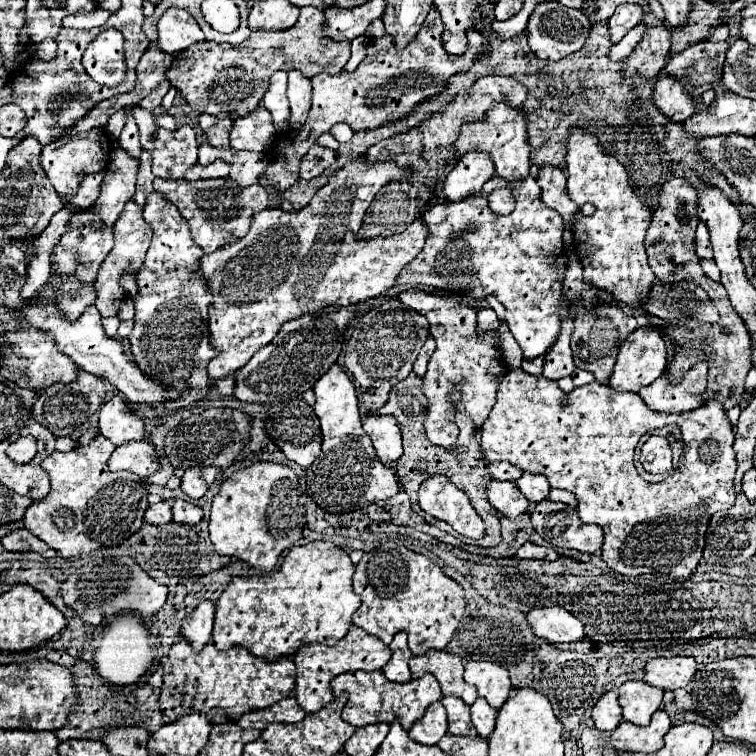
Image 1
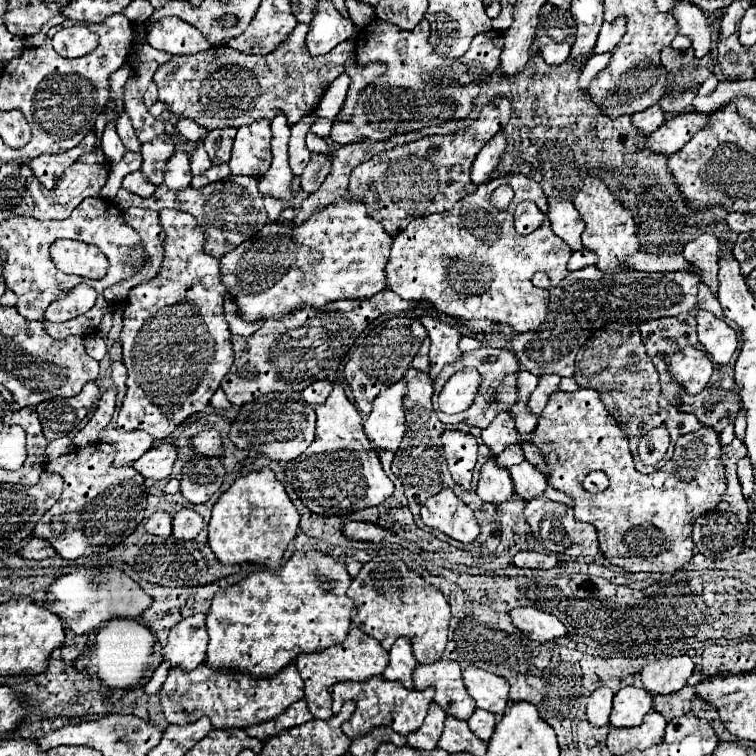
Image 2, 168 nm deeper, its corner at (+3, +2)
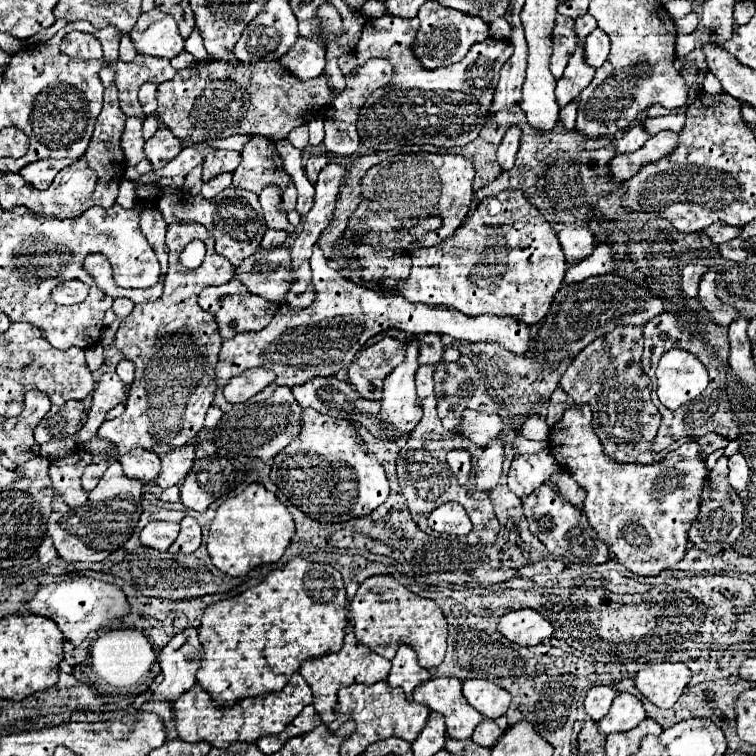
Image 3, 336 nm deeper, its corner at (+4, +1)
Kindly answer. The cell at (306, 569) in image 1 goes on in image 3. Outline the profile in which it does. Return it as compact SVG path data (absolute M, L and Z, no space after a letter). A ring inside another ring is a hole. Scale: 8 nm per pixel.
M293 558L283 568L271 570L261 584L247 592L211 604L199 626L199 640L203 646L201 666L197 670L197 684L211 696L217 708L235 706L237 700L259 696L265 692L281 692L289 678L299 670L303 660L339 652L343 646L347 626L347 600L341 574L327 566Z

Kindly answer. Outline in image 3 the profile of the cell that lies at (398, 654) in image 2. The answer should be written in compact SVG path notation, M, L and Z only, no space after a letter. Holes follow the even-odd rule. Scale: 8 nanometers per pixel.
M401 646L397 656L393 658L393 668L387 678L389 686L401 686L405 690L407 700L413 700L413 688L421 682L427 682L431 674L417 664L417 654L411 646Z

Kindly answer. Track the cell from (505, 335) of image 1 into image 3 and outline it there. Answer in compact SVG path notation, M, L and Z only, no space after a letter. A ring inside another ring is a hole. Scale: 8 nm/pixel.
M557 472L557 474L551 476L551 480L557 484L557 492L559 492L565 500L569 500L569 502L575 504L575 506L581 506L581 504L583 504L583 500L585 500L585 490L573 480L571 474L567 474L567 472Z

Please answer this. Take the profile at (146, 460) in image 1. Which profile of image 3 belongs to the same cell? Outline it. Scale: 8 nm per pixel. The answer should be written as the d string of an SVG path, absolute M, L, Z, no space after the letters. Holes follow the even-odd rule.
M185 444L183 448L177 448L175 452L165 454L161 458L163 472L159 474L159 480L155 480L155 484L161 488L169 488L169 486L179 484L191 472L193 462L197 460L195 450L197 448L193 444Z

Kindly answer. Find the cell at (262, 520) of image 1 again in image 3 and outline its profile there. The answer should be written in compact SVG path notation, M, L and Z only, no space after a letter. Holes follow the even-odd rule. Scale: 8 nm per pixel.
M261 484L247 486L241 494L225 500L211 522L207 552L211 562L229 576L245 576L259 564L279 562L285 548L295 534L295 524L289 510L279 502L279 498L267 492Z

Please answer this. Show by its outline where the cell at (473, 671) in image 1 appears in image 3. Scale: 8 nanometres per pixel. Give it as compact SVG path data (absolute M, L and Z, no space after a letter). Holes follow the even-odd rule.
M479 678L463 682L463 696L479 714L491 720L505 716L511 704L511 694L507 690L499 688L495 682L487 682Z

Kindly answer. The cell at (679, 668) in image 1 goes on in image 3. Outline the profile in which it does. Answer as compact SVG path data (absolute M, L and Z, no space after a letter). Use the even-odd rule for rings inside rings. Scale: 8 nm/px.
M661 662L643 668L635 676L635 688L657 708L671 708L691 680L683 662Z

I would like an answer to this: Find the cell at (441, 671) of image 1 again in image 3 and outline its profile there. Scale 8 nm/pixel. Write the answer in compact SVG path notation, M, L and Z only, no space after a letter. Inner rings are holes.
M431 678L415 688L413 700L445 716L447 738L467 740L483 720L483 716L463 698L461 680L457 678Z

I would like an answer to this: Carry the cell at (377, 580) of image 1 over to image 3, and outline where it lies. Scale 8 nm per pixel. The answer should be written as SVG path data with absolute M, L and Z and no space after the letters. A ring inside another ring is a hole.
M393 576L367 578L349 604L347 616L357 640L389 660L397 654L401 644L411 646L419 656L419 664L427 670L437 668L445 658L449 629L443 610L433 600L409 592Z

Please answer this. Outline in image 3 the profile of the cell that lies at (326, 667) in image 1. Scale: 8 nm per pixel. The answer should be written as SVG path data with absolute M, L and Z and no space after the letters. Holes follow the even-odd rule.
M353 632L345 634L345 644L341 648L341 652L337 654L327 654L321 658L313 658L301 664L301 676L307 680L307 684L313 690L313 706L319 712L321 720L325 724L331 724L333 720L337 720L339 714L339 704L337 704L337 690L341 686L349 686L353 682L361 682L361 684L375 684L381 680L387 680L391 670L391 662L379 654L375 654L373 650L369 650L367 646L363 646Z

